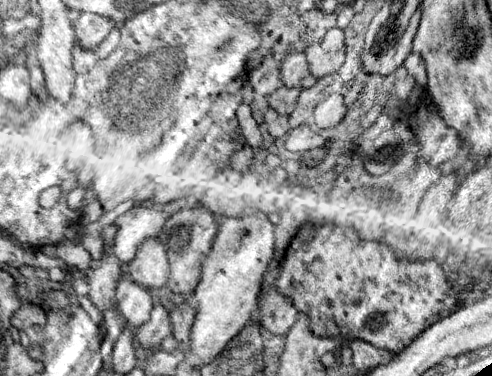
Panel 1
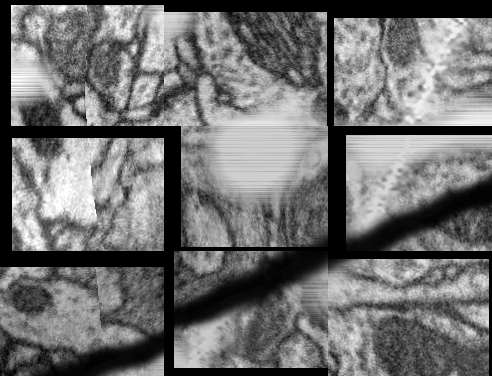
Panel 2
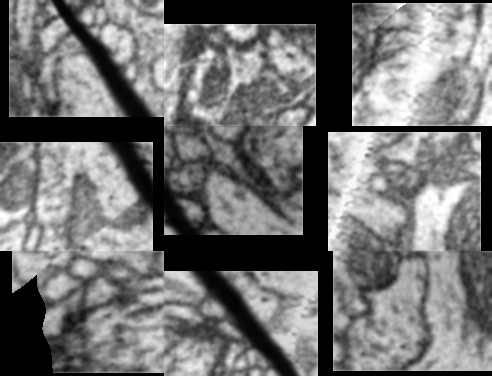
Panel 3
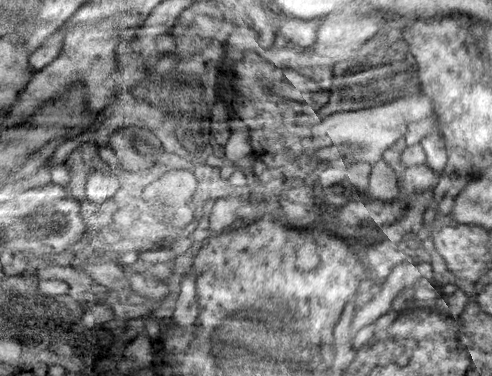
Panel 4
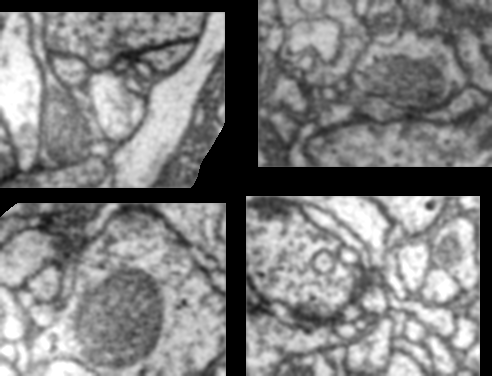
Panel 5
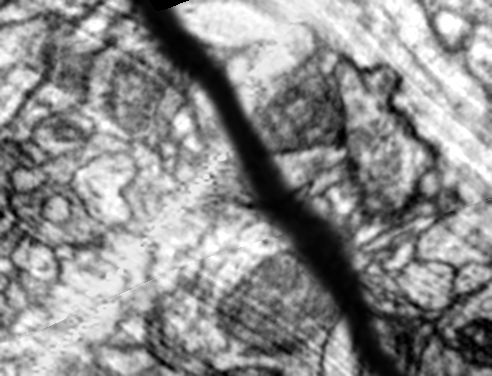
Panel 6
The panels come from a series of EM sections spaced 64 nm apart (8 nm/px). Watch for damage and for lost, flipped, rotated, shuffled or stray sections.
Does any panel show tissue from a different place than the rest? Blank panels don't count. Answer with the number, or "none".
2

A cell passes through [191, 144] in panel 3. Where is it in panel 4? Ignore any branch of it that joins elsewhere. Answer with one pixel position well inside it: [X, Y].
[273, 177]

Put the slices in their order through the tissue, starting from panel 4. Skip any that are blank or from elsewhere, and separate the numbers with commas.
4, 6, 5, 1, 3

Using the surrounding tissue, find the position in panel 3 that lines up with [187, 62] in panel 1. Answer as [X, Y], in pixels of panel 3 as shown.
[93, 175]

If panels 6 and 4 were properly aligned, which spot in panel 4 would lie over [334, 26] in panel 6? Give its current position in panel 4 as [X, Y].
[396, 0]

